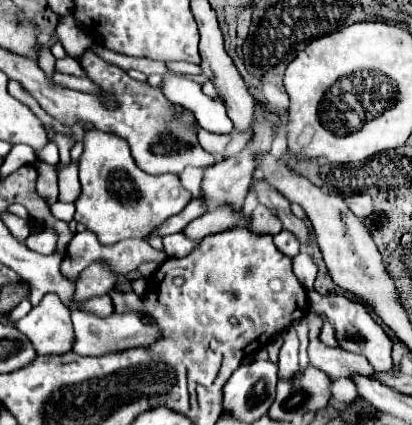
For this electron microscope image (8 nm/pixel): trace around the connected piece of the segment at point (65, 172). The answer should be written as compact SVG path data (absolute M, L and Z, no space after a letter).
M59 164L59 200L61 202L73 202L81 194L81 184L77 178L77 164L61 166Z

